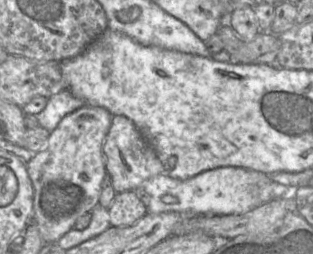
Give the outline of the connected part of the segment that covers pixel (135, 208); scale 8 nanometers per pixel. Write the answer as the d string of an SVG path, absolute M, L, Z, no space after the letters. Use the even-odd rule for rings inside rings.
M135 191L116 193L108 208L110 223L114 227L131 226L147 214L147 207L138 199Z

